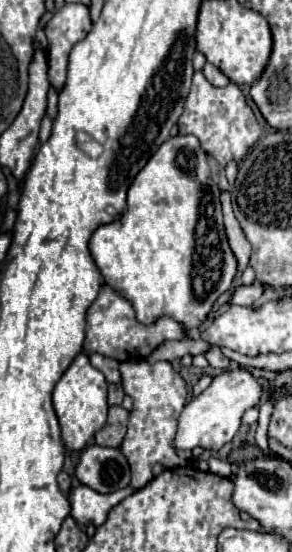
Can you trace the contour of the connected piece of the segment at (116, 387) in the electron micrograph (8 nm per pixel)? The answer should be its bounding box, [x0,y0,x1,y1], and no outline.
[108,383,124,405]

